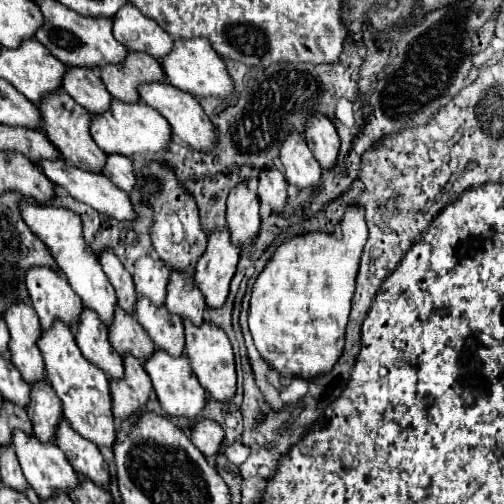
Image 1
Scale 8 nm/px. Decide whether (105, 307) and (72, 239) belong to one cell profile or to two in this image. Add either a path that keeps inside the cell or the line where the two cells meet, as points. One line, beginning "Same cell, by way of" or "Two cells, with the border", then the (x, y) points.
Same cell, by way of (94, 298)

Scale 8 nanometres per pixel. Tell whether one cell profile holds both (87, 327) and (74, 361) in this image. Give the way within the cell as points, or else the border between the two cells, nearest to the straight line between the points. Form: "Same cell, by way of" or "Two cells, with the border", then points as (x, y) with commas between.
Two cells, with the border (74, 329), (77, 347), (80, 348), (86, 360), (100, 368), (100, 370), (103, 370), (111, 381)

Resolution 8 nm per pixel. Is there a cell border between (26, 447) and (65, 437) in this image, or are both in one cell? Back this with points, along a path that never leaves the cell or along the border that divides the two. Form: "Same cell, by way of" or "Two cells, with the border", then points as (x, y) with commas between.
Two cells, with the border (56, 443), (58, 448), (66, 455), (68, 462), (70, 462), (74, 470), (82, 478)

